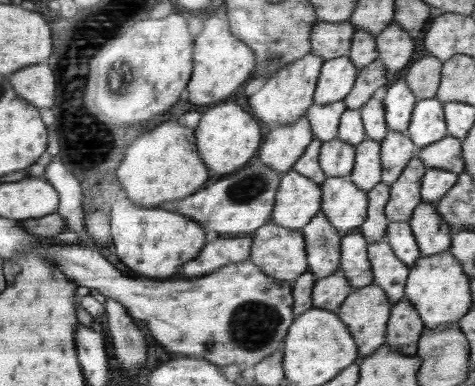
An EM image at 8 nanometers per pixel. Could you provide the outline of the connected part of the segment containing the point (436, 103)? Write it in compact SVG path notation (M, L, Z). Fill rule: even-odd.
M437 97L418 100L412 114L407 134L419 151L422 147L435 143L446 136L444 104Z

